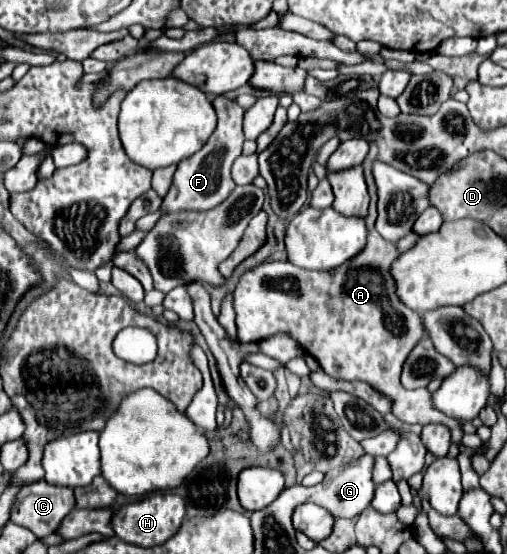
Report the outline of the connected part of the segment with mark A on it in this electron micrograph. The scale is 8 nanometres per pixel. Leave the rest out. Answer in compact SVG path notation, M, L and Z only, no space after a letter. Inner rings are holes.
M371 231L367 235L365 249L359 255L355 255L347 263L343 263L337 269L327 271L327 273L299 269L299 267L291 265L289 261L273 261L273 263L263 263L259 267L255 267L255 269L241 275L237 289L233 293L233 305L235 305L235 313L237 313L237 335L243 343L253 343L253 341L267 339L269 335L275 335L279 331L285 331L303 347L305 353L313 355L317 359L317 363L323 367L323 371L327 371L327 375L331 375L333 379L367 381L371 387L375 387L385 397L389 397L393 401L393 415L399 421L409 423L409 425L413 425L413 423L419 423L419 425L441 423L441 425L449 427L451 441L453 441L453 445L459 447L457 461L461 467L463 489L465 491L481 489L479 477L471 467L471 457L475 453L483 453L485 447L477 447L477 449L465 447L461 443L463 423L437 411L431 405L429 391L407 391L399 383L401 367L403 367L407 355L413 351L413 347L415 347L415 343L419 343L419 339L427 337L427 331L423 331L421 315L407 309L399 301L399 297L395 295L395 283L393 283L393 277L389 277L389 267L397 255L399 253L397 253L393 243L385 241L377 231Z

